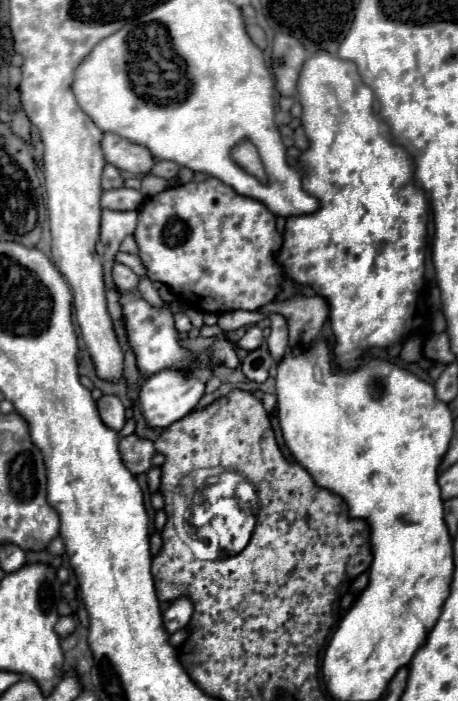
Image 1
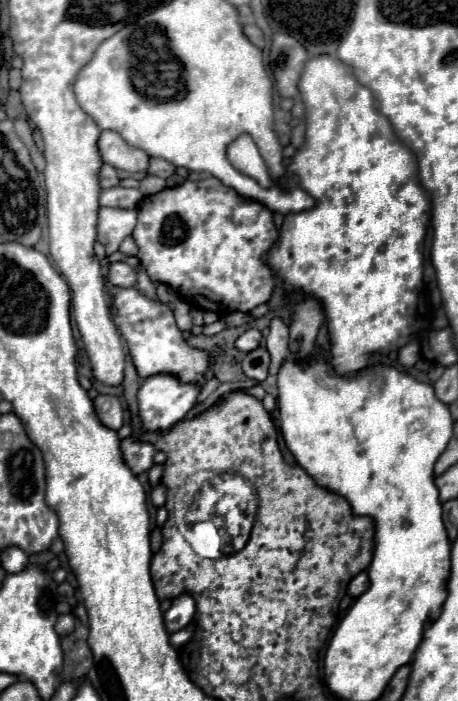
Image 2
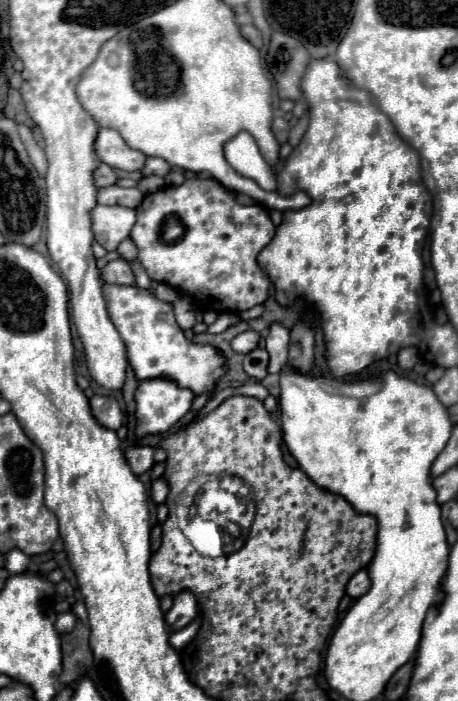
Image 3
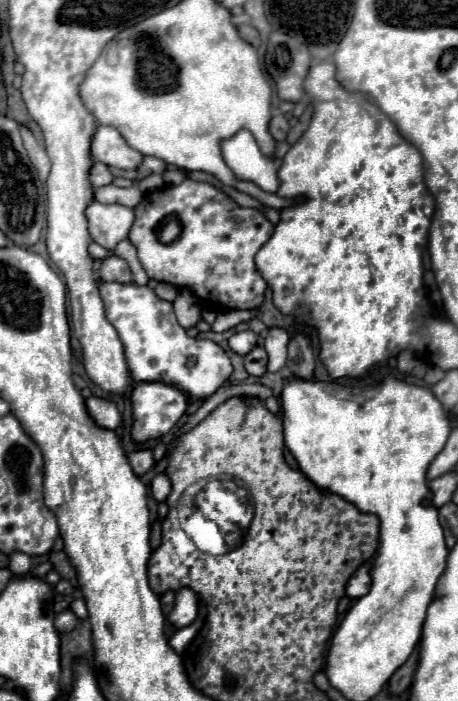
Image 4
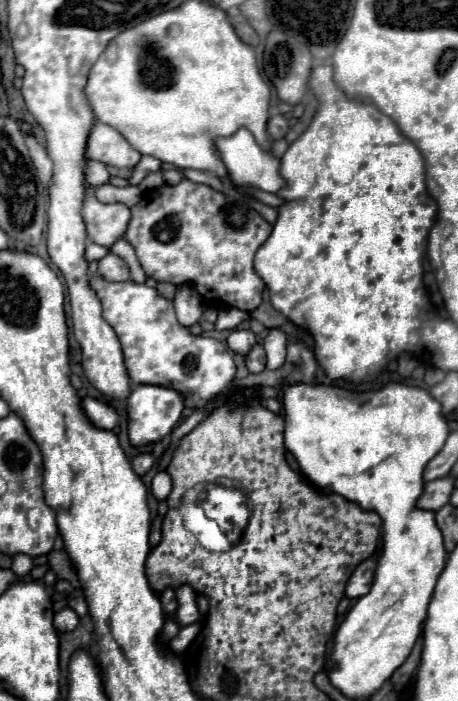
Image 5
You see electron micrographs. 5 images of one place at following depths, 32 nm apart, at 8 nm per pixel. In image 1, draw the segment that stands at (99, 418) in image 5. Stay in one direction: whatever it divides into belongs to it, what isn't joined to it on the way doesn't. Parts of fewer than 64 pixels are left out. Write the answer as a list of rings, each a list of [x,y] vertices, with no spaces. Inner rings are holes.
[[[102,396],[98,400],[98,410],[100,410],[100,418],[106,426],[110,426],[116,432],[120,432],[124,428],[126,414],[124,414],[122,402],[116,396]]]

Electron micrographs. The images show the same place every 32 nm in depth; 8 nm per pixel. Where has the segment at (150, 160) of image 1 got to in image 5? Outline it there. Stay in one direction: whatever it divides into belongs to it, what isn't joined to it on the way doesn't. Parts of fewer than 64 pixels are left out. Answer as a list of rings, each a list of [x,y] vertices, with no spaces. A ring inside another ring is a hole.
[[[96,122],[92,128],[92,136],[88,138],[88,158],[98,160],[106,166],[134,168],[140,162],[142,154],[136,152],[124,140],[124,136],[120,136],[118,130]]]

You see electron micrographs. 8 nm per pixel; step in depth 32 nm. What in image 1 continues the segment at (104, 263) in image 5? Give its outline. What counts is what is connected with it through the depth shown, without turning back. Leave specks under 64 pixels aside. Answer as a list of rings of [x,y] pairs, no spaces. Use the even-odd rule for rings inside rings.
[[[116,264],[114,270],[112,270],[112,276],[114,276],[114,284],[122,292],[134,292],[138,288],[140,278],[128,266],[124,266],[124,264]]]

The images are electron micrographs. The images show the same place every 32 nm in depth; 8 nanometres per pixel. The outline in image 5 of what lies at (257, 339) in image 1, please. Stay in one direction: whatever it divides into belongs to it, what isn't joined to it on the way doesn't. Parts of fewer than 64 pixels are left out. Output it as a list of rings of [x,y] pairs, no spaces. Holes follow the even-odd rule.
[[[234,330],[228,336],[228,348],[236,354],[248,354],[256,344],[256,336],[252,330]]]

